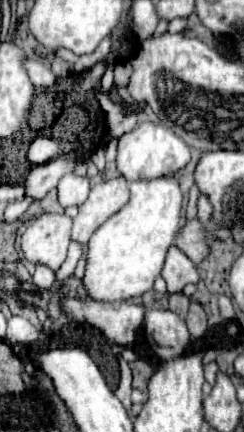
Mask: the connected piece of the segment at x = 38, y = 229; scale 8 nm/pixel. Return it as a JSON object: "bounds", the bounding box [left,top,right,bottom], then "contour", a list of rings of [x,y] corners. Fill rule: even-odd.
{"bounds":[22,214,72,272],"contour":[[[42,214],[22,234],[24,258],[32,264],[44,264],[58,272],[66,260],[72,220],[66,214]]]}

